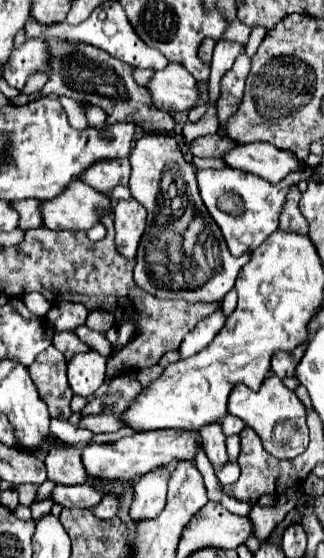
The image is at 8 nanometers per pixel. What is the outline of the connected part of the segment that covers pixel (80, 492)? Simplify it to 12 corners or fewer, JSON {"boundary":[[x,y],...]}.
{"boundary":[[58,485],[54,503],[62,507],[96,507],[106,495],[90,485]]}

